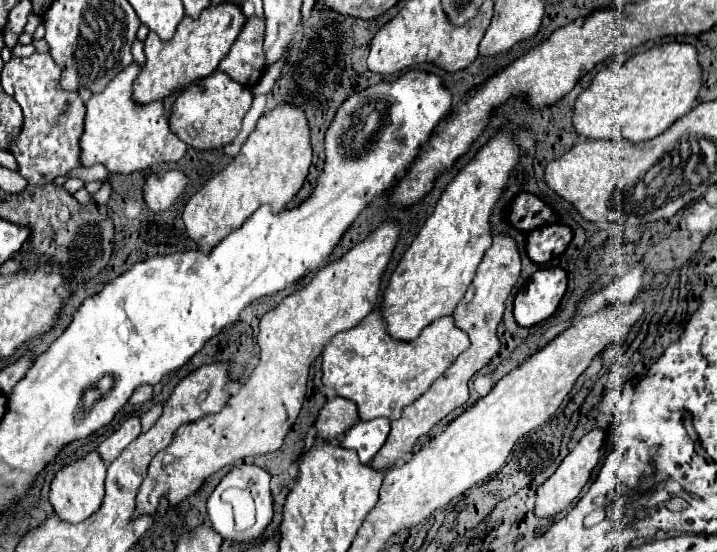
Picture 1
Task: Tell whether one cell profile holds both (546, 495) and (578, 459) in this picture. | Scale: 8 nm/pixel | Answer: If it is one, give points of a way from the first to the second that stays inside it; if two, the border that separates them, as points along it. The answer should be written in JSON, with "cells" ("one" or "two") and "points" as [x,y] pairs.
{"cells":"one","points":[[550,488]]}

